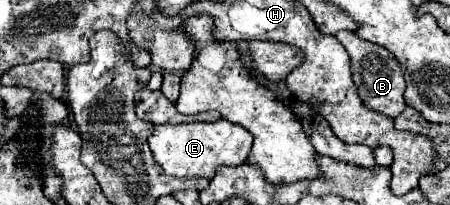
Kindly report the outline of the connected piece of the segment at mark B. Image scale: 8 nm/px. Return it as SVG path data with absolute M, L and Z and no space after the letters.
M342 30L336 34L336 38L350 54L352 76L354 76L354 82L356 82L356 88L358 88L362 102L366 102L366 106L372 110L378 110L390 118L396 118L406 108L406 102L404 102L406 82L404 82L400 62L384 46L372 44L372 42L362 42L360 38L356 38L354 32Z

